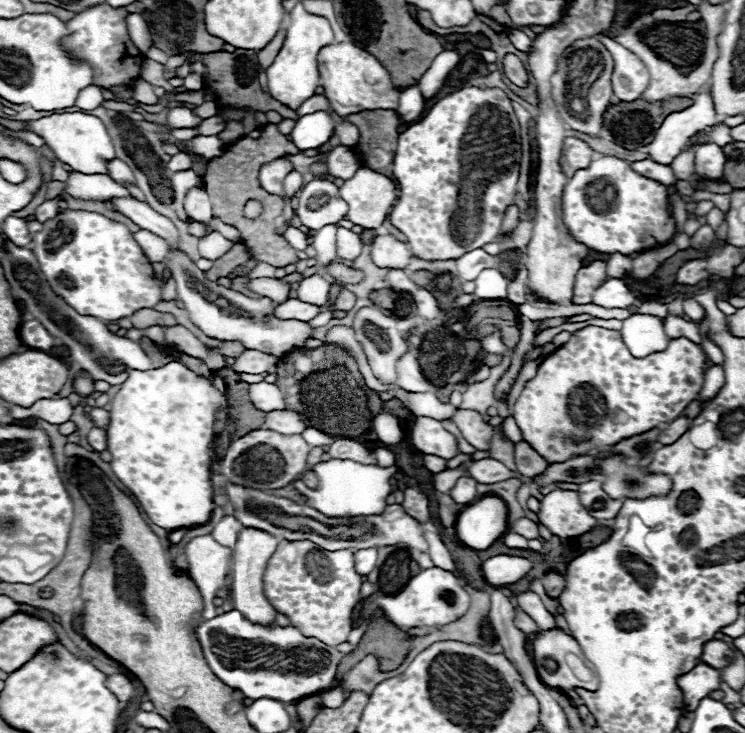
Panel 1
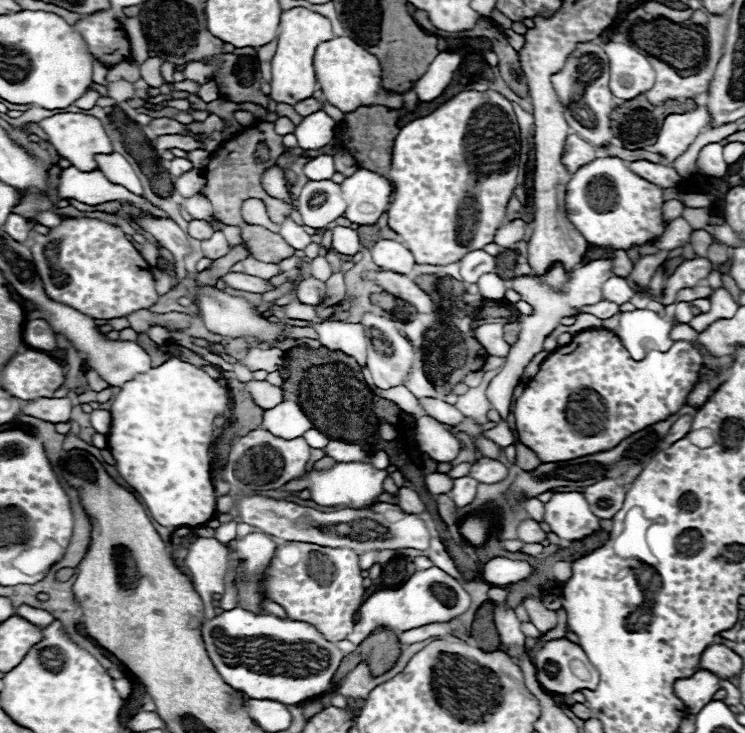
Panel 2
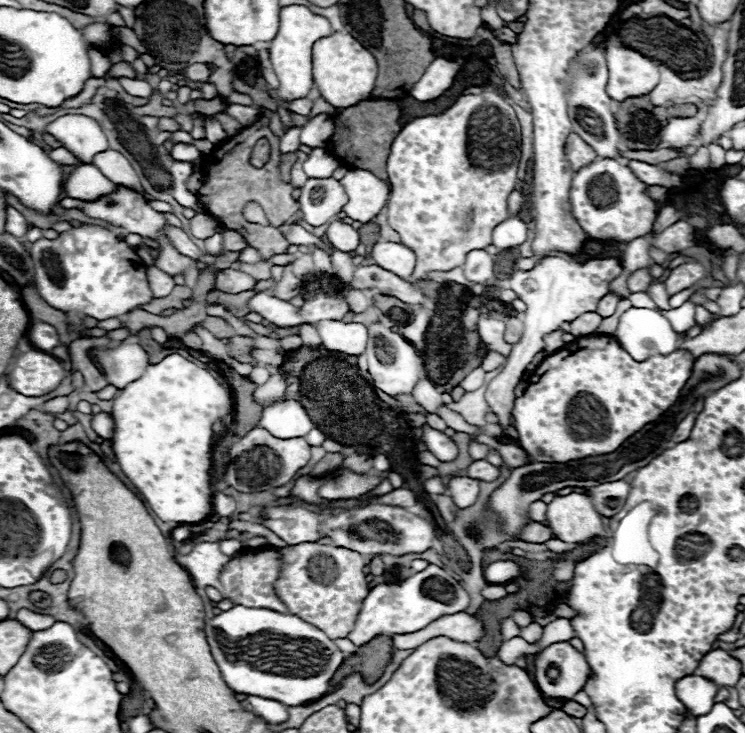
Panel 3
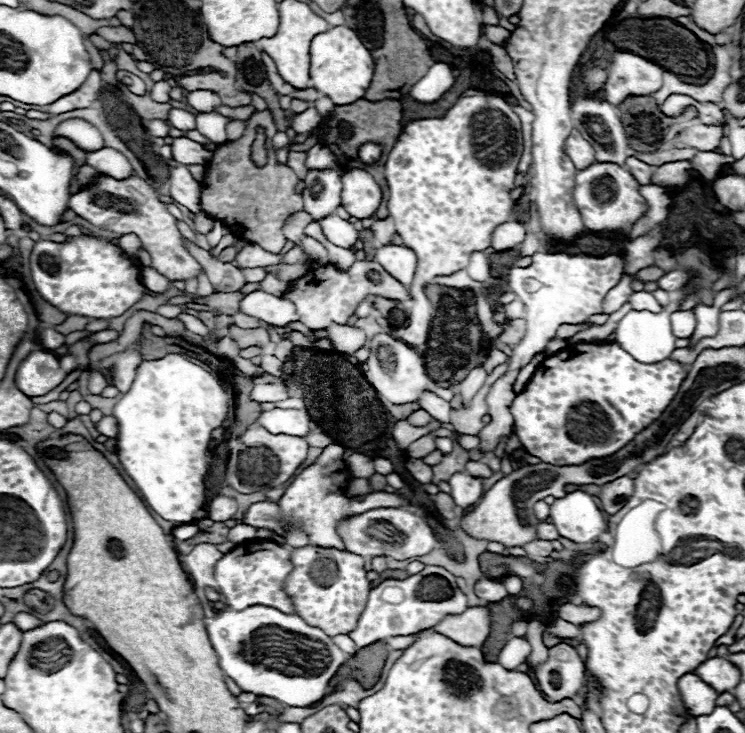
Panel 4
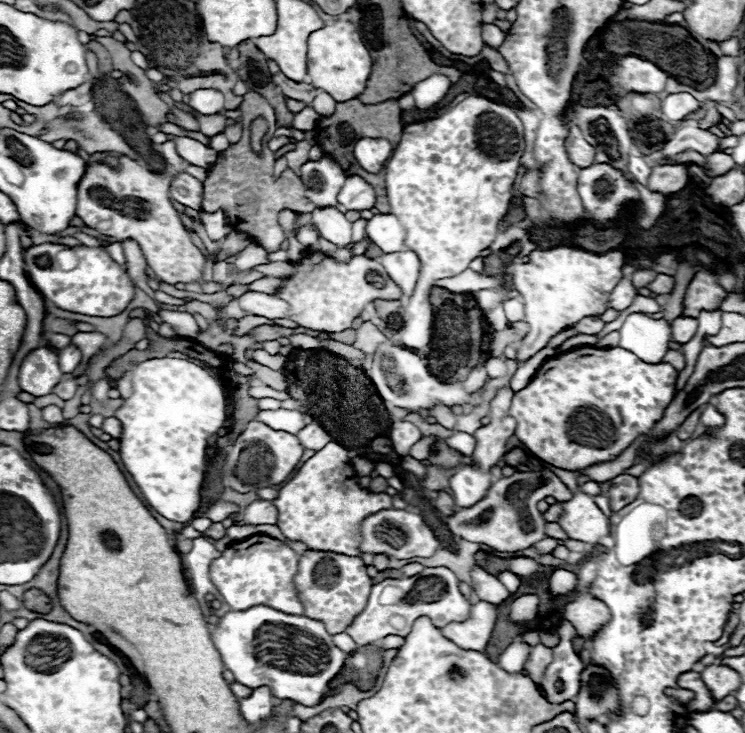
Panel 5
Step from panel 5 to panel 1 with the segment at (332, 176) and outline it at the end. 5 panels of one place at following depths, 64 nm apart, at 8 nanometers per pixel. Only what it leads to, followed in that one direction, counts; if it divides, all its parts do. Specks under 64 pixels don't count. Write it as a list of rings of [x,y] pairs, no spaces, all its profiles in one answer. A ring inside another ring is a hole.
[[[312,180],[300,190],[296,216],[302,226],[320,230],[326,224],[336,224],[346,218],[348,204],[340,198],[338,186],[330,180]]]

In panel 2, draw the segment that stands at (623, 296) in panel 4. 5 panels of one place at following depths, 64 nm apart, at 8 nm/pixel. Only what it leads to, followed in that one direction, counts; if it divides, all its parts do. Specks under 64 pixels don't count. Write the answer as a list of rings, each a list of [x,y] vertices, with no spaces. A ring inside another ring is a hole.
[[[598,302],[598,304],[592,304],[592,306],[586,306],[586,308],[582,308],[582,310],[578,310],[576,314],[594,314],[596,318],[600,318],[600,320],[606,320],[606,318],[612,318],[614,314],[618,314],[620,310],[618,310],[618,306],[614,304],[614,302]]]

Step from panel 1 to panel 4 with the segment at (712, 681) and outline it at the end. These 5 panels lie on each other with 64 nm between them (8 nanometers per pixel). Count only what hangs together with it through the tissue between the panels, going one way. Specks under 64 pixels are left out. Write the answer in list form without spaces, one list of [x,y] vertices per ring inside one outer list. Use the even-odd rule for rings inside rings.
[[[684,674],[678,680],[678,692],[692,716],[702,716],[704,712],[712,712],[712,708],[716,706],[714,700],[718,692],[696,674]]]

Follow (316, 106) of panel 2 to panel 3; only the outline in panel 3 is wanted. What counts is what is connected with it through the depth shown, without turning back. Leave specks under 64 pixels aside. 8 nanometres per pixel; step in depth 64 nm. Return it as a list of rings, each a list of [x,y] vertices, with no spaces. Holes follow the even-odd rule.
[[[300,98],[300,100],[294,100],[288,104],[288,110],[296,112],[296,114],[302,114],[302,116],[308,116],[310,110],[312,110],[312,100],[310,98]]]

